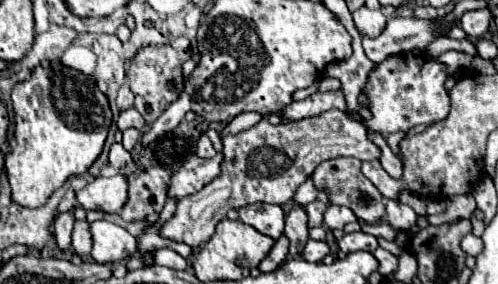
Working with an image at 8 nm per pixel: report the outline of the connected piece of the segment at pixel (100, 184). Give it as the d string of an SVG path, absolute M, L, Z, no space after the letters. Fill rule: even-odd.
M120 174L110 178L96 176L80 192L76 192L76 200L84 206L84 210L118 212L128 200L126 178Z

